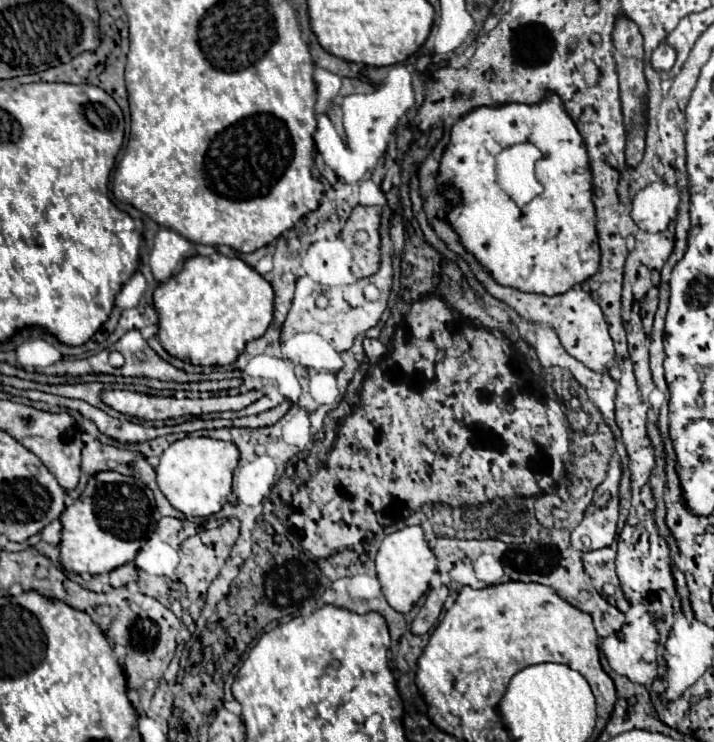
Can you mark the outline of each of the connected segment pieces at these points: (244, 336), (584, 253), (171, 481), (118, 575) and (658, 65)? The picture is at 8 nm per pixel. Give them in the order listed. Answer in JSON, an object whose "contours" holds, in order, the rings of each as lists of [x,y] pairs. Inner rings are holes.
{"contours":[[[[191,256],[181,272],[161,282],[153,292],[159,314],[157,338],[179,360],[199,366],[227,366],[237,360],[245,344],[263,336],[273,320],[273,288],[237,256]]],[[[547,92],[539,104],[509,102],[503,106],[477,106],[453,124],[449,144],[445,146],[443,158],[439,162],[439,184],[455,188],[459,192],[459,202],[447,202],[447,220],[451,226],[455,226],[455,232],[459,234],[465,250],[473,254],[501,286],[555,296],[583,284],[599,270],[593,176],[585,144],[579,140],[577,134],[579,132],[575,128],[575,122],[565,112],[559,96],[553,92]],[[527,140],[539,146],[539,150],[543,152],[543,158],[537,162],[537,178],[543,184],[545,192],[519,208],[513,200],[509,200],[507,194],[503,194],[503,190],[495,182],[495,156],[505,146]]],[[[185,436],[183,440],[173,442],[161,456],[159,466],[155,468],[157,486],[163,496],[181,510],[185,516],[205,518],[223,508],[227,496],[231,494],[231,476],[239,462],[239,450],[231,442],[213,440],[205,436]]],[[[131,562],[123,564],[123,566],[119,566],[119,568],[115,568],[115,570],[109,572],[109,584],[113,588],[125,586],[125,584],[135,582],[135,580],[137,580],[137,570],[135,570],[135,564],[131,564]]],[[[661,42],[659,46],[657,46],[657,50],[651,54],[651,66],[657,70],[657,72],[669,72],[671,68],[673,68],[673,64],[675,64],[675,50],[669,46],[669,44],[665,44],[665,42]]]]}

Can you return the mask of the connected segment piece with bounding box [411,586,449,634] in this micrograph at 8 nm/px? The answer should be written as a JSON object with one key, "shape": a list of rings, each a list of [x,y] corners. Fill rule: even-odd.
{"shape":[[[441,586],[437,590],[431,590],[425,598],[425,604],[421,606],[419,614],[415,616],[413,624],[411,624],[411,632],[413,634],[427,634],[439,620],[439,614],[443,610],[443,602],[447,598],[447,588]]]}

